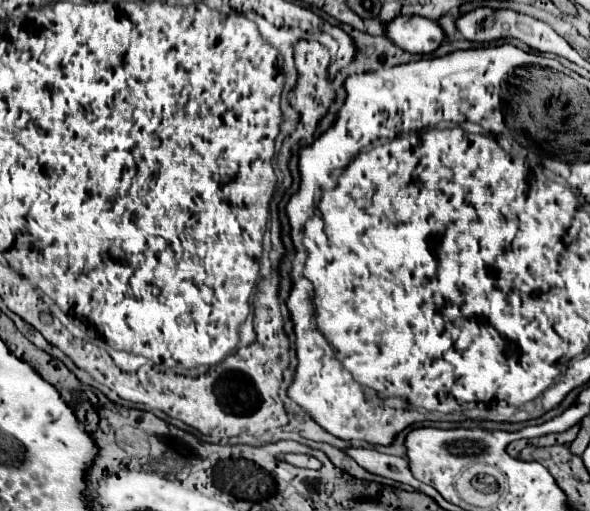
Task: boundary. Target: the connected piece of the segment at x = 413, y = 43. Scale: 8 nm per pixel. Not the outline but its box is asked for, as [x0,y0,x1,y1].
[385,16,445,54]

